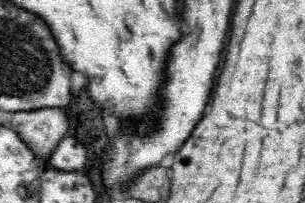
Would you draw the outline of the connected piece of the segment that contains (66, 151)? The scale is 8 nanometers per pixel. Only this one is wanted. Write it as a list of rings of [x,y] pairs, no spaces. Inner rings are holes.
[[[69,136],[69,138],[61,140],[54,148],[49,160],[51,170],[84,174],[85,166],[87,166],[87,153],[79,141],[76,141],[73,136]]]

